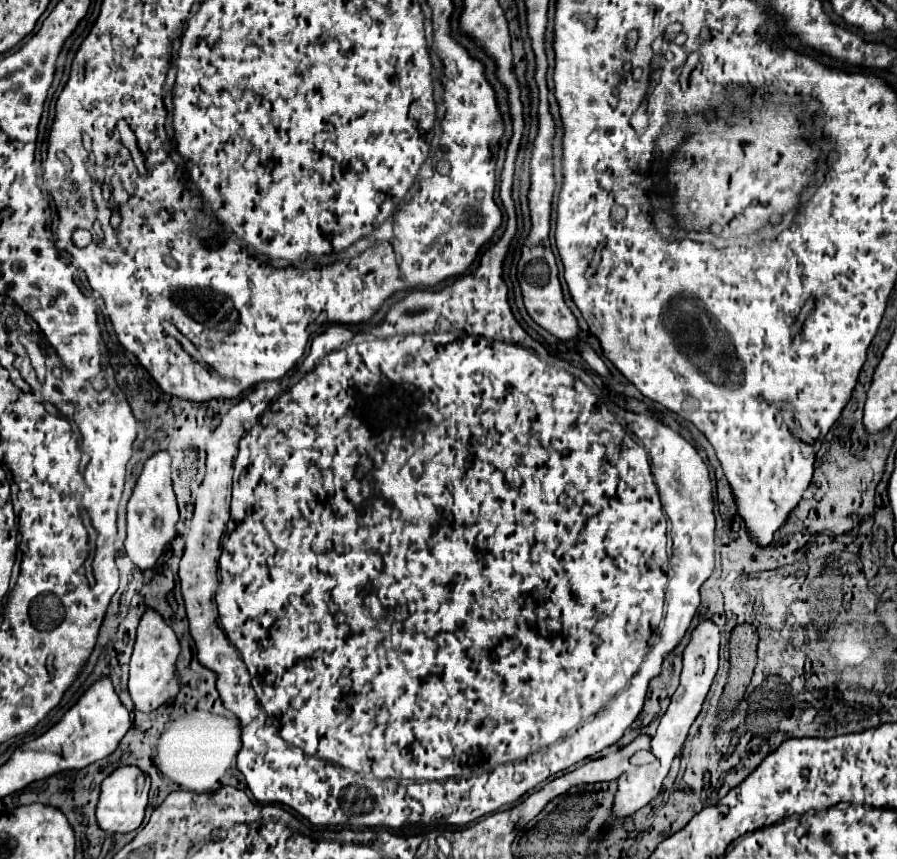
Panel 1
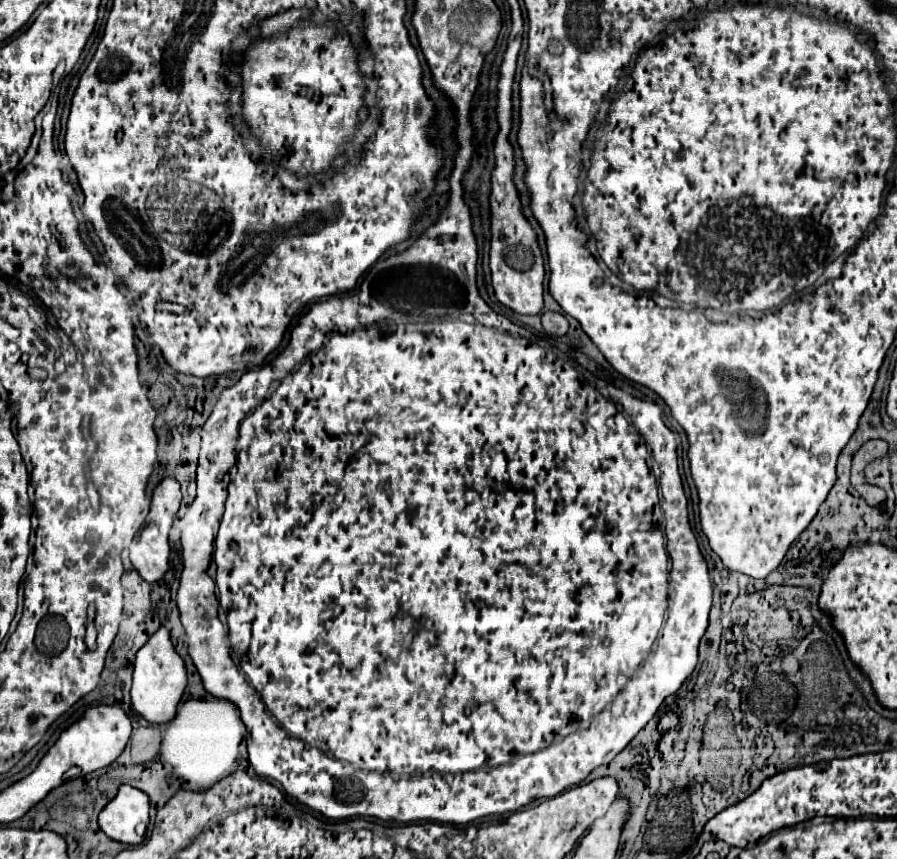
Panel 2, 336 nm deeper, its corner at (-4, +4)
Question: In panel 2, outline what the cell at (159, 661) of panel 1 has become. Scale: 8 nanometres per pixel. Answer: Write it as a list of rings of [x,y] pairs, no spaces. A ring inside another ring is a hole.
[[[160,627],[150,641],[136,653],[134,683],[132,683],[132,705],[148,723],[168,723],[176,715],[176,707],[186,689],[186,667],[182,657],[176,653],[170,635]]]

